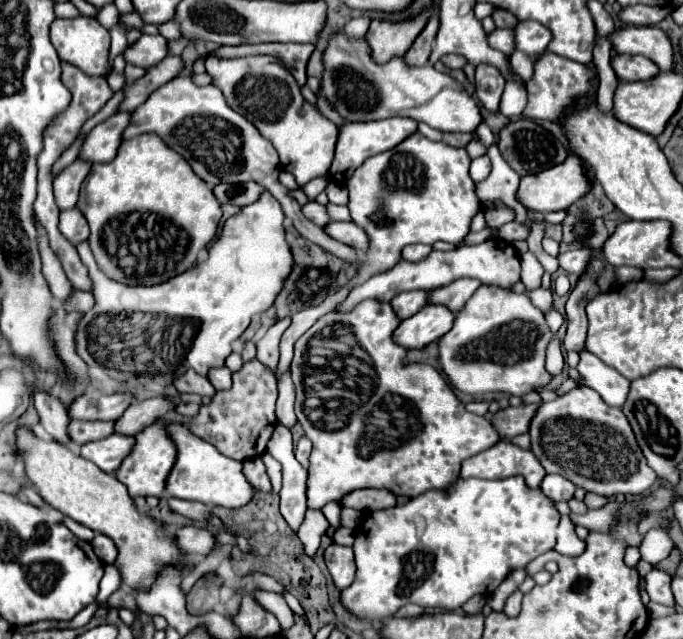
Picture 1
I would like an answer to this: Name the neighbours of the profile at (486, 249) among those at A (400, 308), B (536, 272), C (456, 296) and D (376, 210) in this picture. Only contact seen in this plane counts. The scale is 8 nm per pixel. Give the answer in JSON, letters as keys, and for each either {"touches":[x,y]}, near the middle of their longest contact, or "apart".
{"A":{"touches":[408,291]},"B":{"touches":[520,267]},"C":{"touches":[457,280]},"D":{"touches":[376,273]}}

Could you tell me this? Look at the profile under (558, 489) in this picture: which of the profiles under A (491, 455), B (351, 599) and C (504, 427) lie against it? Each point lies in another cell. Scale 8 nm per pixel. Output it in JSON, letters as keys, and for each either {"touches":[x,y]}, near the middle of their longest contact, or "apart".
{"A":{"touches":[541,480]},"B":{"touches":[545,495]},"C":"apart"}

